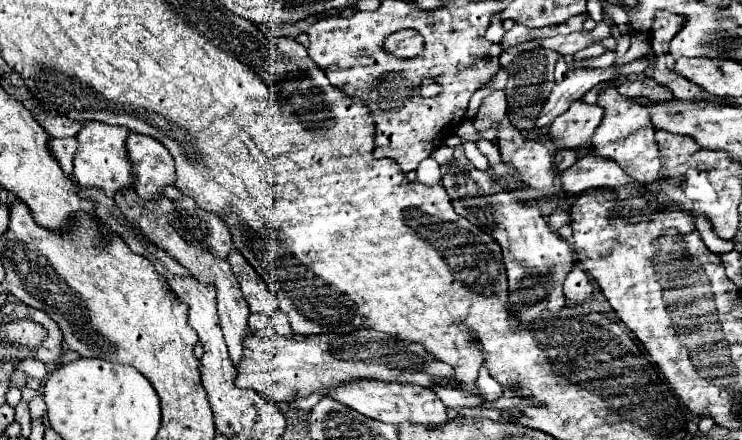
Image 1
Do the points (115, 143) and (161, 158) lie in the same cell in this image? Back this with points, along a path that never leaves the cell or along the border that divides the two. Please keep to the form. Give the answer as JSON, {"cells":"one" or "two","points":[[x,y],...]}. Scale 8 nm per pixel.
{"cells":"two","points":[[130,132],[129,138],[126,142],[126,152],[128,155],[128,160],[130,161],[132,167],[132,176],[134,176],[134,185],[132,187]]}

